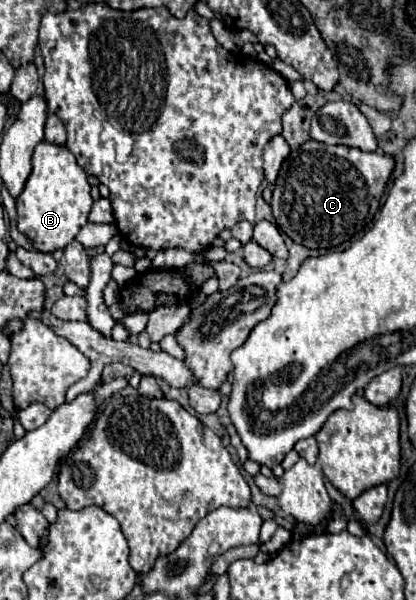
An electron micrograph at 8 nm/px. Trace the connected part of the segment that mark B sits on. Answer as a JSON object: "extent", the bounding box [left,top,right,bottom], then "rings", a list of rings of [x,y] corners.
{"extent":[17,141,93,253],"rings":[[[41,141],[33,153],[33,171],[25,183],[25,191],[17,197],[17,229],[35,245],[39,251],[53,253],[65,249],[79,229],[87,223],[93,199],[87,173],[77,165],[75,155],[49,141]]]}

